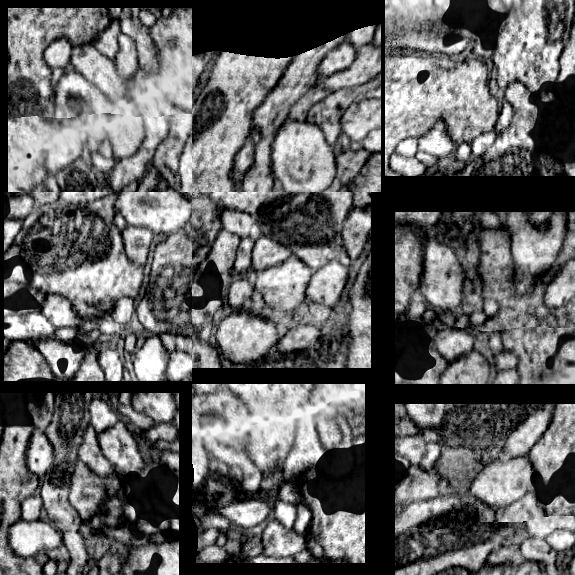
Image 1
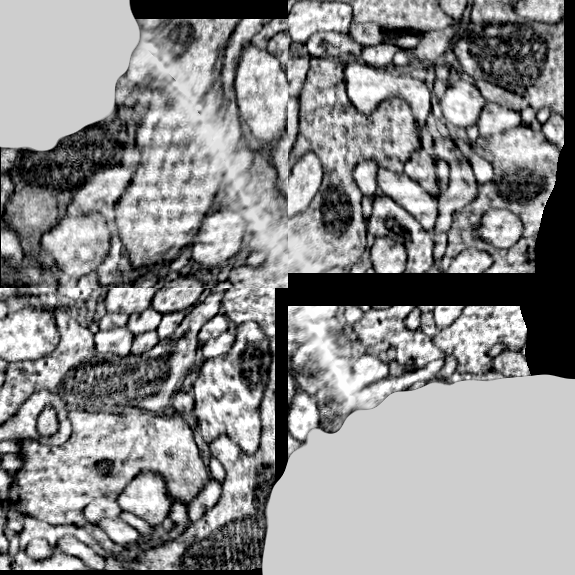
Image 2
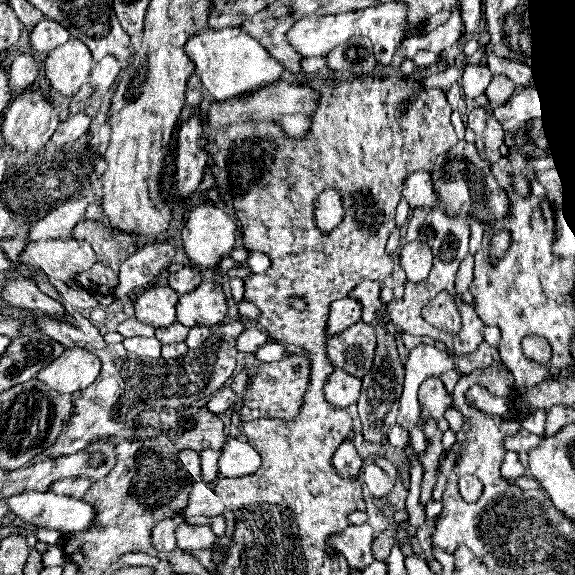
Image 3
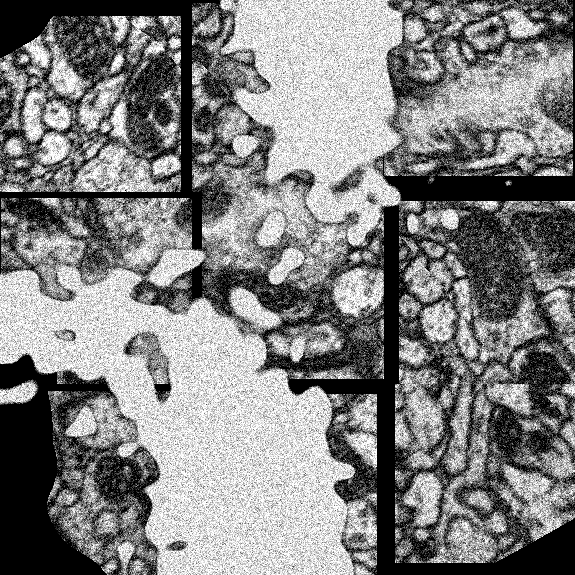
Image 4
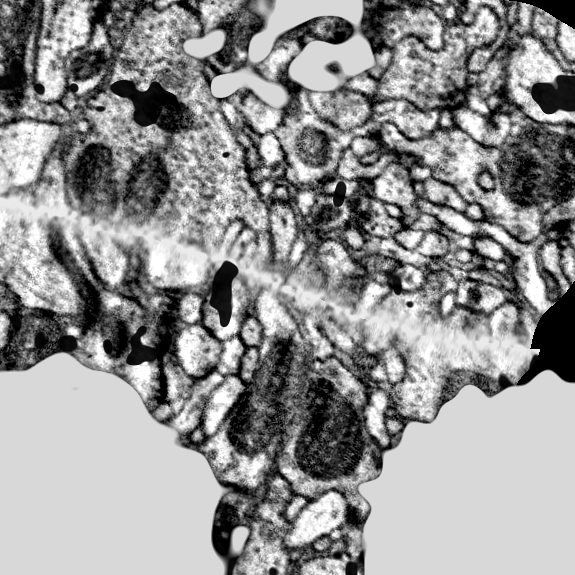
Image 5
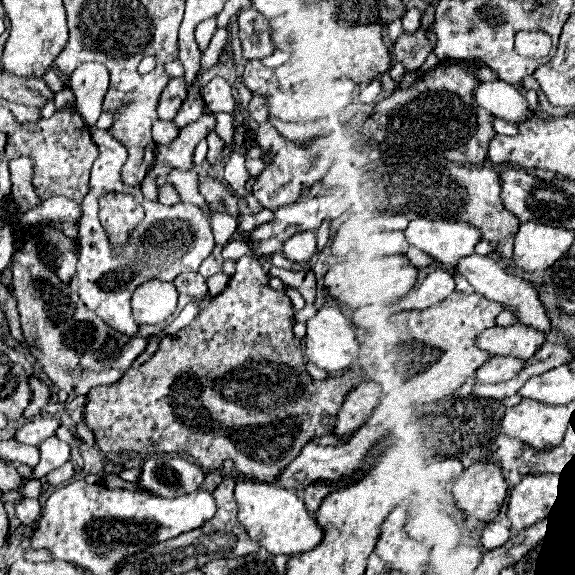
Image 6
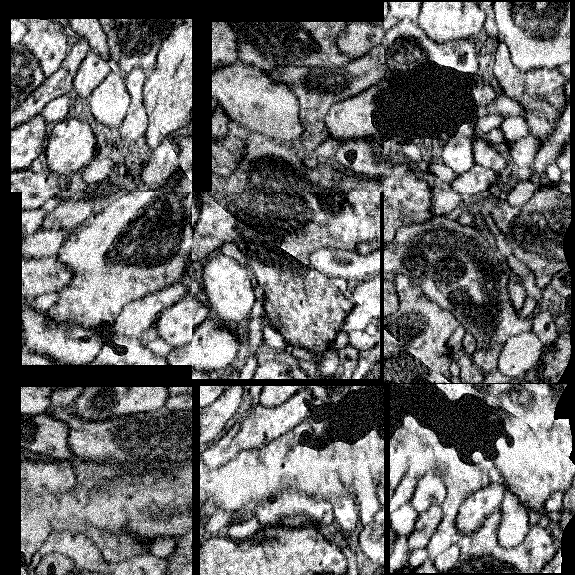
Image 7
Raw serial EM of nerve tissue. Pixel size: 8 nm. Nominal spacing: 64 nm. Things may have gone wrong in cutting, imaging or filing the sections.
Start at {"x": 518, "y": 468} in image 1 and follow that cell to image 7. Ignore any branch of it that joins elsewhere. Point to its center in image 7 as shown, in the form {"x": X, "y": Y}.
{"x": 31, "y": 277}

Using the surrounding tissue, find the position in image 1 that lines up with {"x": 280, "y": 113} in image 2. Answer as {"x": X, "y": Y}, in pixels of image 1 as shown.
{"x": 314, "y": 169}

